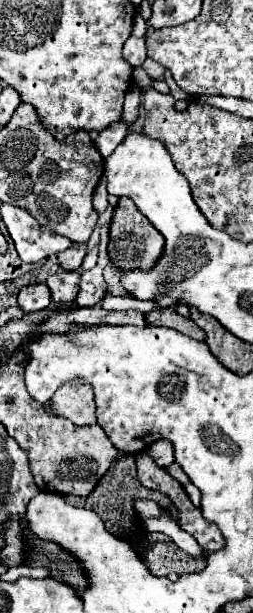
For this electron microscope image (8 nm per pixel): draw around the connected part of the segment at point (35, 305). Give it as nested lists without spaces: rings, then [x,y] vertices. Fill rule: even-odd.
[[[28,285],[22,287],[18,293],[18,305],[24,313],[32,313],[32,311],[40,311],[52,305],[52,297],[50,297],[50,289],[48,285]]]

